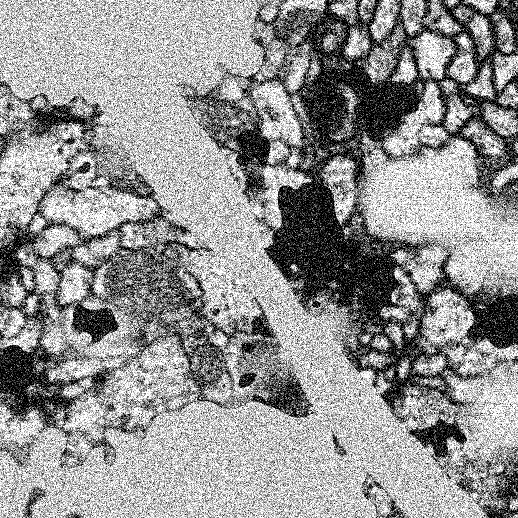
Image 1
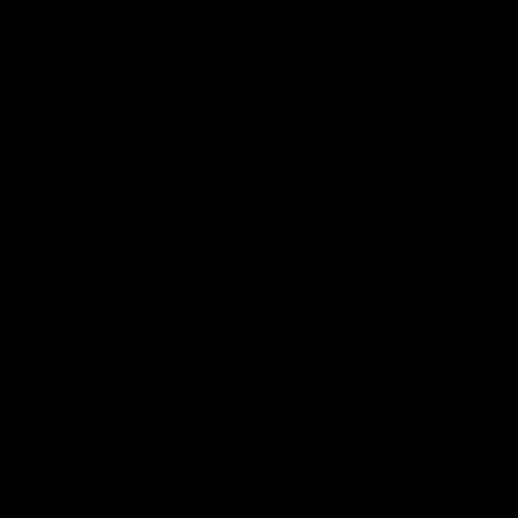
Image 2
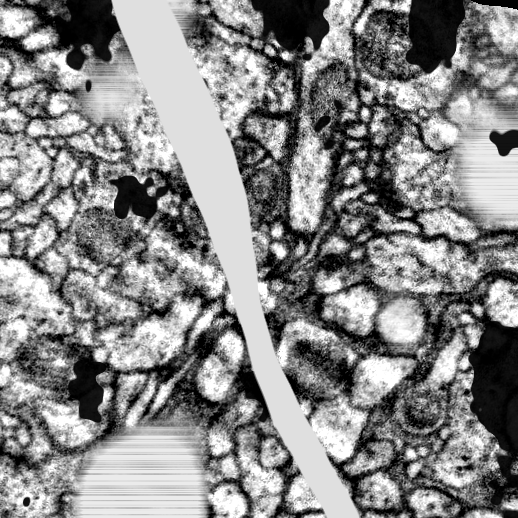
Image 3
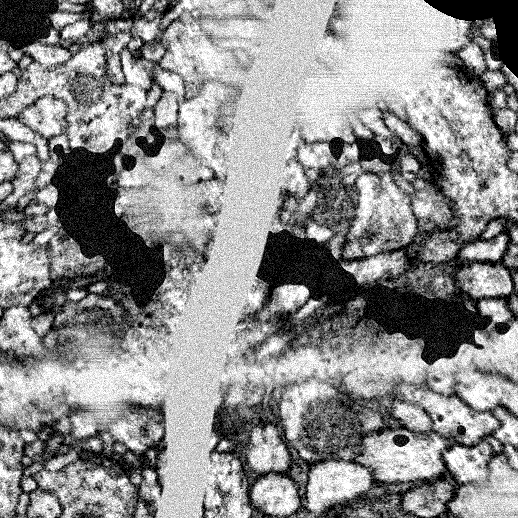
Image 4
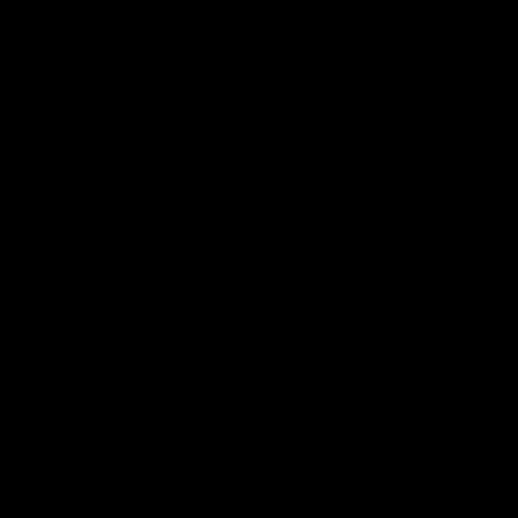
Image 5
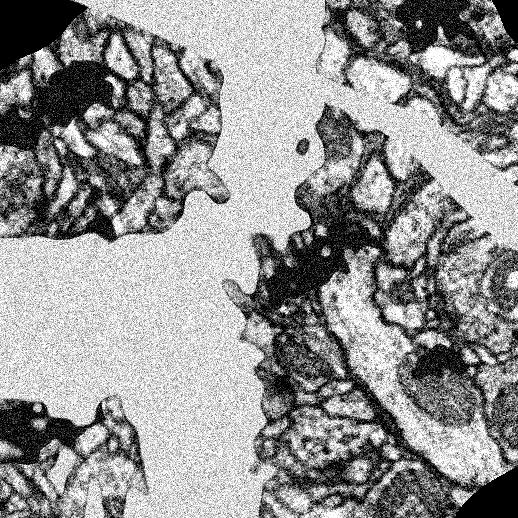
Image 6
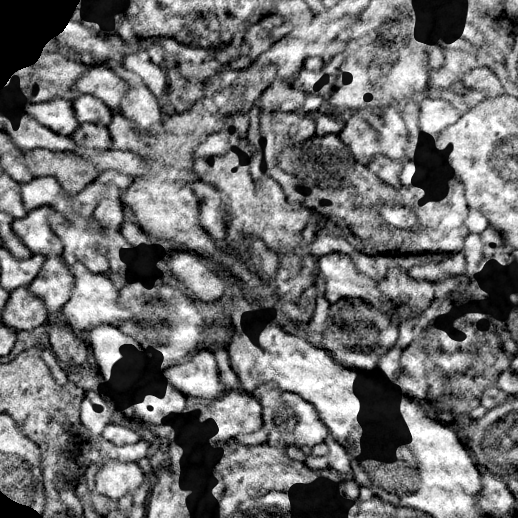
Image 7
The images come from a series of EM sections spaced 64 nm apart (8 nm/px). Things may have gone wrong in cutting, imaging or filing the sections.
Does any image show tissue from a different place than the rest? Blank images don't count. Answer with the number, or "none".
none

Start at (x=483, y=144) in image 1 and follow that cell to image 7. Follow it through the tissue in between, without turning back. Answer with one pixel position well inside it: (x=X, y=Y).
(x=70, y=350)

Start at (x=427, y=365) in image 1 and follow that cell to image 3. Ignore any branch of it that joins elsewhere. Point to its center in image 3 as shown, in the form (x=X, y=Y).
(x=446, y=222)

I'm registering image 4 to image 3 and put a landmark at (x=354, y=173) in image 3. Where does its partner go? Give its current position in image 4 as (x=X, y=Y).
(x=92, y=427)

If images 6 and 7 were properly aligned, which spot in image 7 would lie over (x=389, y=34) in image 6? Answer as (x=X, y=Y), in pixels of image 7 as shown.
(x=69, y=365)

